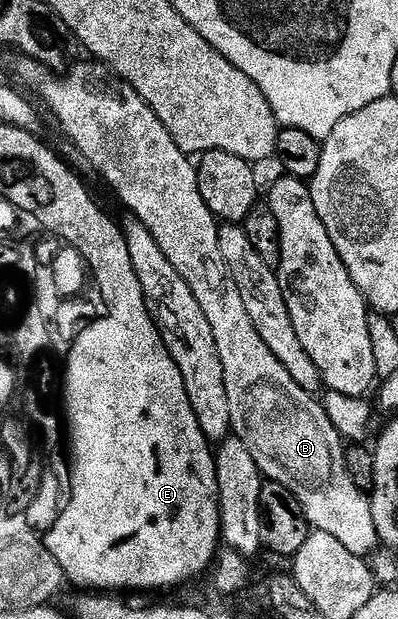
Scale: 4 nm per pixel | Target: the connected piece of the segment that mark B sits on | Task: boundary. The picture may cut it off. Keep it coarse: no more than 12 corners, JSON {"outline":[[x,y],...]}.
{"outline":[[17,61],[200,301],[233,434],[313,530],[380,547],[325,406],[276,361],[220,223],[105,63]]}

